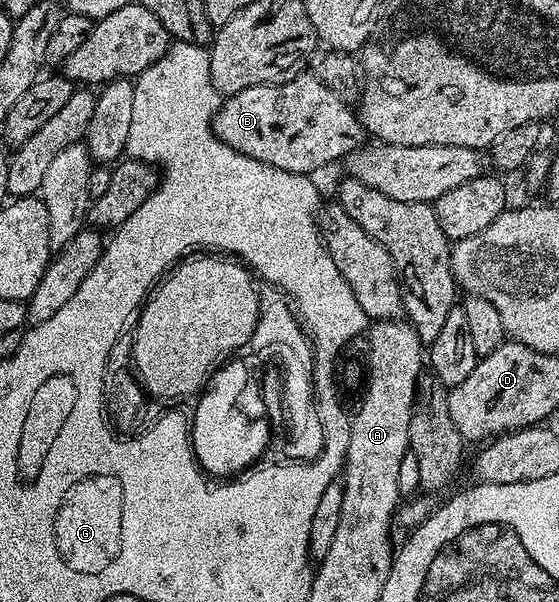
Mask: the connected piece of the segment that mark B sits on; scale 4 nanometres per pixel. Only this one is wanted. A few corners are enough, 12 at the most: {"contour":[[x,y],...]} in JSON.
{"contour":[[317,75],[227,96],[223,143],[311,176],[365,142]]}

